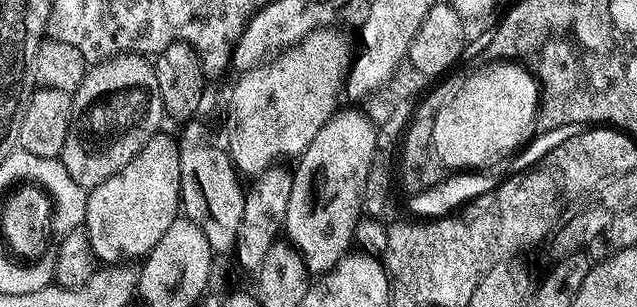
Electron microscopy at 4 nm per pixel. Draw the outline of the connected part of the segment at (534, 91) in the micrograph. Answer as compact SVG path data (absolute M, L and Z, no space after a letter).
M489 62L462 88L458 87L431 123L432 151L449 170L485 170L496 160L512 157L534 135L539 85L530 69L517 62Z

